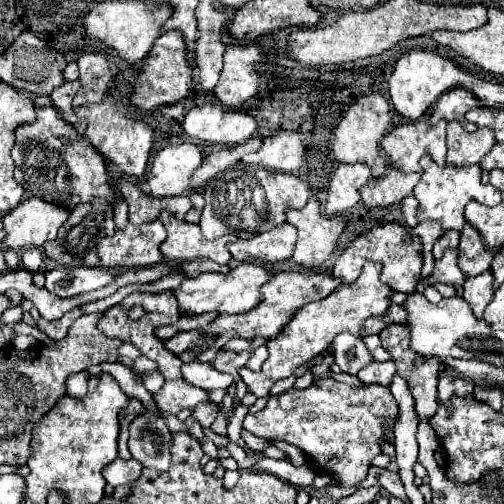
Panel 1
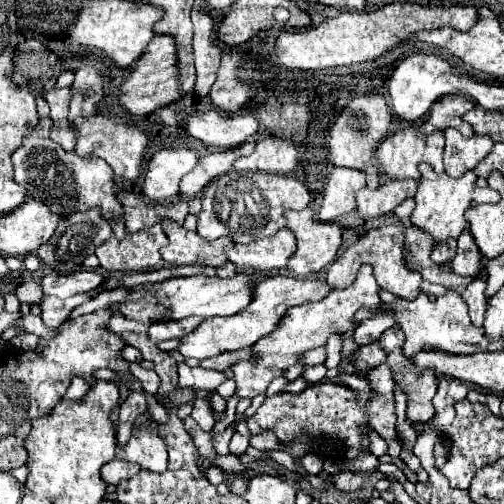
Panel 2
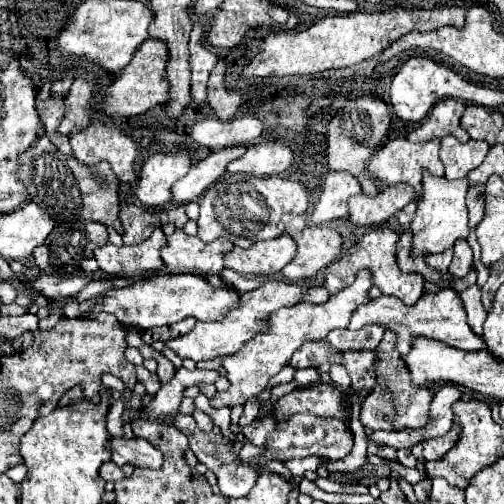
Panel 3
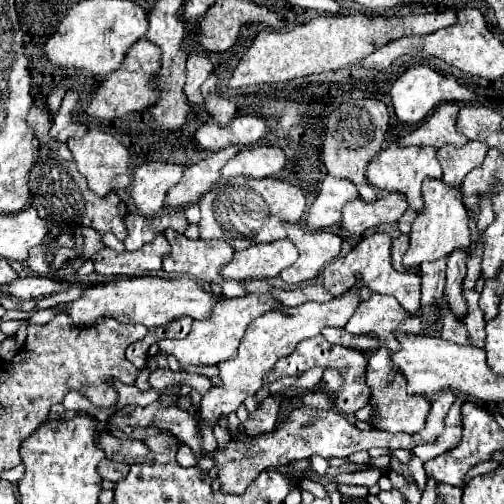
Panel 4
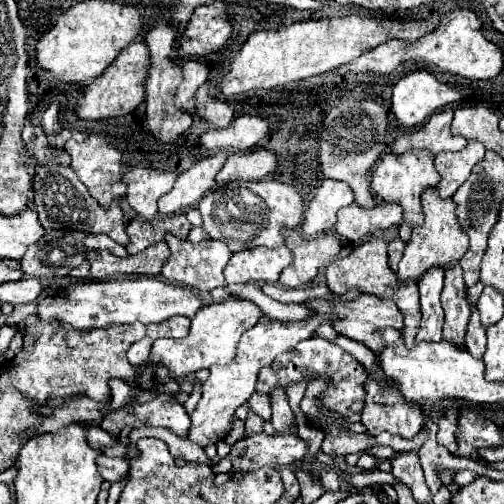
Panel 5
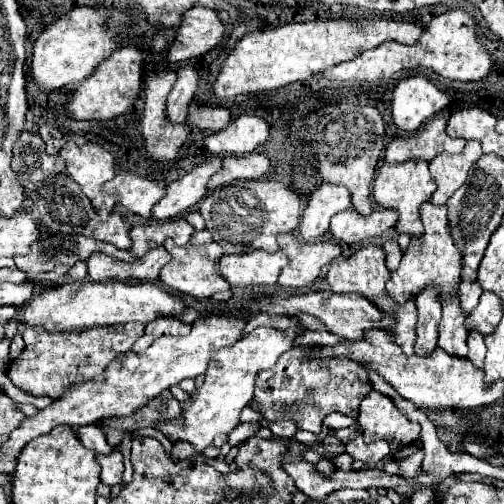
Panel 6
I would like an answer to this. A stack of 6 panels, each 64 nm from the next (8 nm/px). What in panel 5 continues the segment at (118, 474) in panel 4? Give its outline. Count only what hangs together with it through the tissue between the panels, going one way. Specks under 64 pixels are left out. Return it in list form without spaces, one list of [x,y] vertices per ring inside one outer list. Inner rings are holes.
[[[98,456],[98,472],[102,478],[110,484],[122,480],[128,474],[128,462],[124,458],[108,458],[108,456]]]

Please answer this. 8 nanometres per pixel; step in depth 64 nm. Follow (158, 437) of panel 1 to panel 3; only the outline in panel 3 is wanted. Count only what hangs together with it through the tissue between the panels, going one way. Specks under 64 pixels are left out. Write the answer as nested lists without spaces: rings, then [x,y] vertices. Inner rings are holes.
[[[112,438],[108,442],[108,450],[112,454],[112,462],[116,464],[130,464],[138,468],[160,468],[162,466],[162,452],[148,444],[148,440],[142,438],[130,438],[130,440],[116,440]]]

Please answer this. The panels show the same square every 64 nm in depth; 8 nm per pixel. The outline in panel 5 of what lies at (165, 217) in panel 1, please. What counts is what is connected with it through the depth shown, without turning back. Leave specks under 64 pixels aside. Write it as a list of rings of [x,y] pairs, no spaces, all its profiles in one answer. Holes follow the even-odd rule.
[[[166,236],[164,238],[172,256],[166,260],[166,264],[162,266],[162,276],[164,280],[172,282],[172,284],[178,284],[178,286],[186,286],[186,288],[192,288],[192,290],[198,290],[198,292],[210,292],[218,286],[222,288],[232,288],[228,286],[228,282],[224,280],[224,274],[222,274],[222,268],[224,268],[224,262],[230,260],[230,250],[224,242],[220,240],[206,240],[206,242],[200,242],[200,244],[190,244],[190,242],[184,242],[180,244],[174,236]]]

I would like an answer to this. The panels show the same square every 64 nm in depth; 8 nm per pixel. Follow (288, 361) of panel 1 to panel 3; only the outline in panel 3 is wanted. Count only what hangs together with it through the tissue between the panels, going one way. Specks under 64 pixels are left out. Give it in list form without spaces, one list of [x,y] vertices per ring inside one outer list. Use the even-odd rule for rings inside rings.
[[[360,270],[356,274],[354,284],[344,288],[342,292],[330,296],[330,300],[326,304],[300,302],[296,306],[286,306],[286,308],[280,308],[280,310],[272,312],[270,318],[268,318],[268,328],[266,330],[258,332],[236,354],[224,358],[222,368],[226,370],[226,378],[230,382],[230,388],[226,392],[216,392],[216,396],[210,400],[212,408],[222,408],[222,406],[234,408],[234,406],[244,404],[246,400],[254,398],[256,394],[260,394],[266,388],[268,380],[272,376],[276,376],[288,364],[288,360],[290,360],[290,356],[294,354],[296,348],[300,348],[308,340],[324,340],[326,334],[334,328],[346,328],[352,312],[360,304],[366,304],[370,300],[368,298],[370,288],[372,288],[372,280],[370,280],[368,272]]]

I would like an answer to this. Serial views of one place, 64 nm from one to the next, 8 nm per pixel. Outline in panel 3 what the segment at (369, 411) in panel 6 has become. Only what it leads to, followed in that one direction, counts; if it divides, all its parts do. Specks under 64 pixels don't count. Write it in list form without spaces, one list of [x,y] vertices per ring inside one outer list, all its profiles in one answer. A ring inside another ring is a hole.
[[[386,332],[380,346],[376,348],[376,364],[374,364],[374,376],[376,376],[376,384],[386,386],[392,394],[392,406],[396,410],[394,416],[394,430],[404,430],[404,428],[424,428],[424,424],[428,422],[428,408],[432,402],[432,392],[428,392],[428,388],[412,388],[410,380],[408,380],[408,368],[404,368],[404,364],[400,364],[400,354],[394,346],[396,340],[396,332]]]

